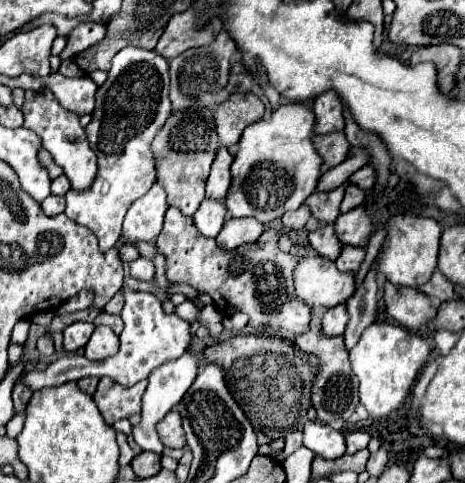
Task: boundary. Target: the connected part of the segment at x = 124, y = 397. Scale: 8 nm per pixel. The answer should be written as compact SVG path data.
M103 377L93 395L107 425L129 417L129 413L141 411L141 397L145 393L147 381L139 381L133 387L123 387L117 381Z

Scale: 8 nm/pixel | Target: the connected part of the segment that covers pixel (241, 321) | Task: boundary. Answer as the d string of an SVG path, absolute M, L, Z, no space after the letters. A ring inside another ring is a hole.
M235 313L235 315L231 315L231 317L225 317L225 319L223 319L223 325L225 325L227 329L233 329L235 333L239 333L239 331L245 329L247 317L245 317L243 313Z

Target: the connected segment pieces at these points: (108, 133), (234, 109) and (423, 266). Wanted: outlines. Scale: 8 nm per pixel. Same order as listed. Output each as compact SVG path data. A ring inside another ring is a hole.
M135 47L121 49L113 57L107 81L97 89L93 119L85 127L89 145L97 155L97 177L89 189L70 189L65 196L65 215L91 229L101 249L109 249L117 243L129 205L155 183L151 141L169 113L169 61L155 51Z
M233 93L215 109L217 135L223 147L231 147L241 139L247 125L263 117L265 105L253 93Z
M411 213L391 215L387 221L387 235L379 253L379 271L387 281L401 287L419 287L431 279L431 273L437 265L441 225L431 217L419 217Z

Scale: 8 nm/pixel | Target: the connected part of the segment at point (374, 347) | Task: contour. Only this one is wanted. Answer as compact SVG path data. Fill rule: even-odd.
M373 323L359 337L357 345L349 351L349 361L353 373L359 377L359 397L367 407L369 415L389 417L395 409L399 409L409 395L409 389L429 357L429 345L415 333L393 325L393 323Z

